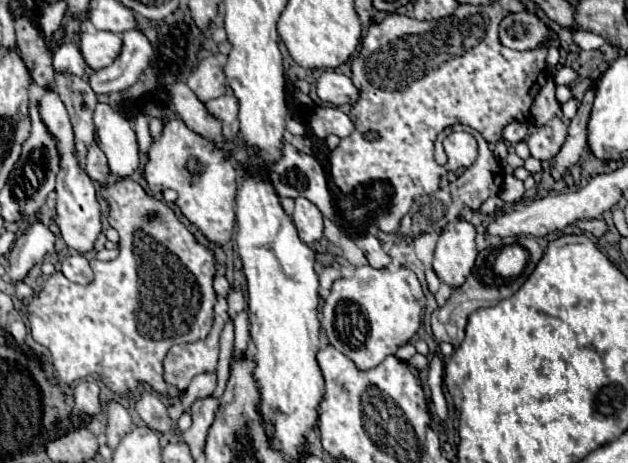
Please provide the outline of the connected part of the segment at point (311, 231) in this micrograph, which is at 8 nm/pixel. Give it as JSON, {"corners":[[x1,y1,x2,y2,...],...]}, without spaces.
{"corners":[[305,197,295,199,295,211,293,211,293,223,299,233,299,239,307,245,313,241,319,241,323,237,323,217,321,211]]}

